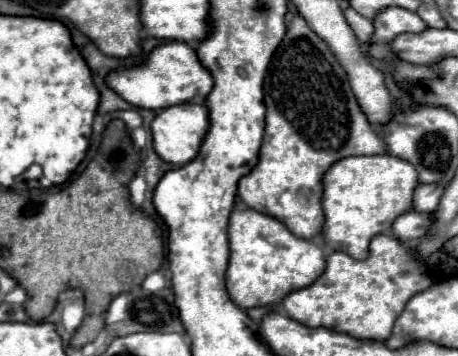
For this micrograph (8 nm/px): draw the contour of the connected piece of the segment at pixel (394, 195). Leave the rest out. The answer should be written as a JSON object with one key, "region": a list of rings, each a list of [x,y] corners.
{"region":[[[391,154],[351,156],[335,162],[323,178],[323,238],[333,250],[341,250],[355,260],[365,260],[371,240],[377,234],[389,232],[395,218],[413,208],[413,192],[417,186],[417,170]]]}

